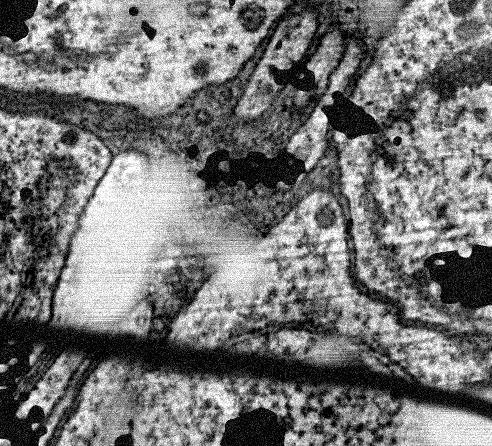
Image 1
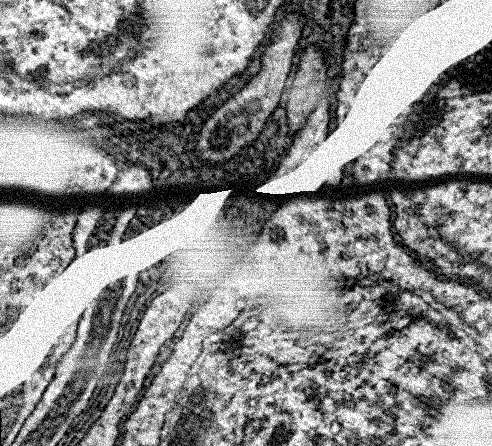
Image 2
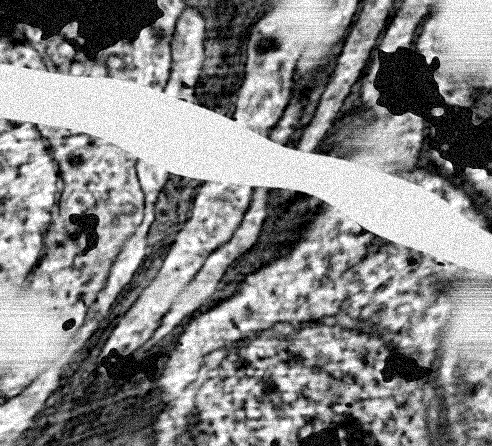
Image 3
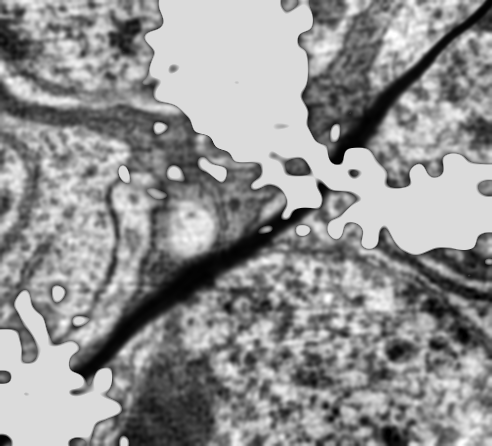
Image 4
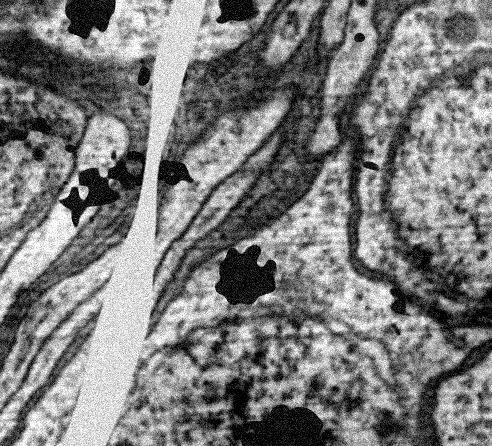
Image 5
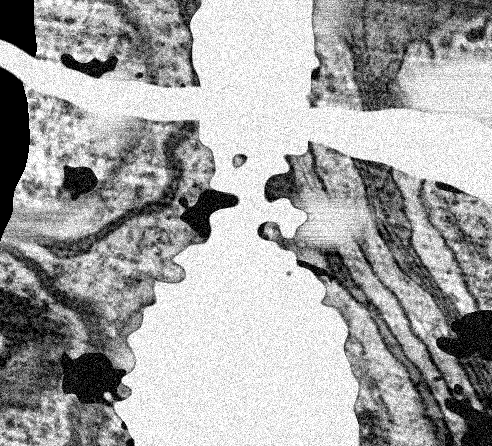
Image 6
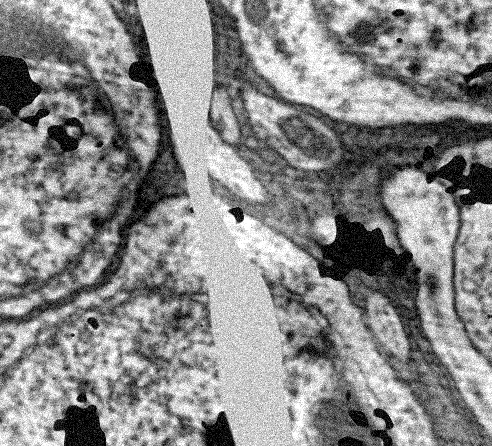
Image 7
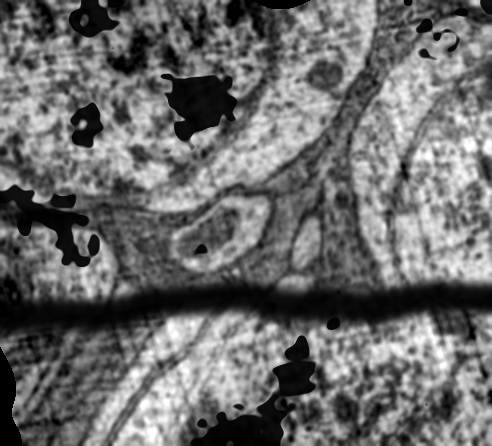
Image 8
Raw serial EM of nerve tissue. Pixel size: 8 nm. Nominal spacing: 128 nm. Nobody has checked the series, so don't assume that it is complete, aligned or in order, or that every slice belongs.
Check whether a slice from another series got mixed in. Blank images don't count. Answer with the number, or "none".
none

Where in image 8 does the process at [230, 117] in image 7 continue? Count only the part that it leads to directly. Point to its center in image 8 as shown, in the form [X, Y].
[310, 243]

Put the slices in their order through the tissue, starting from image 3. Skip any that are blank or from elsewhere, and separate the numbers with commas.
3, 6, 5, 1, 2, 7, 4, 8

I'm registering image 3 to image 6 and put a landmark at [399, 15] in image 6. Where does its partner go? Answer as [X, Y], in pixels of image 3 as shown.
[207, 11]

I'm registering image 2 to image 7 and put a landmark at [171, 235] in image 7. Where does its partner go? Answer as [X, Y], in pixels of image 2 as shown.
[346, 214]

